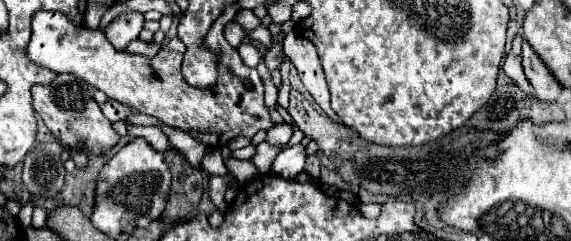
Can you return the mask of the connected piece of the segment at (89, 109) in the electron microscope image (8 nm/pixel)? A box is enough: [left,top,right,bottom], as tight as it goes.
[32,74,118,154]

